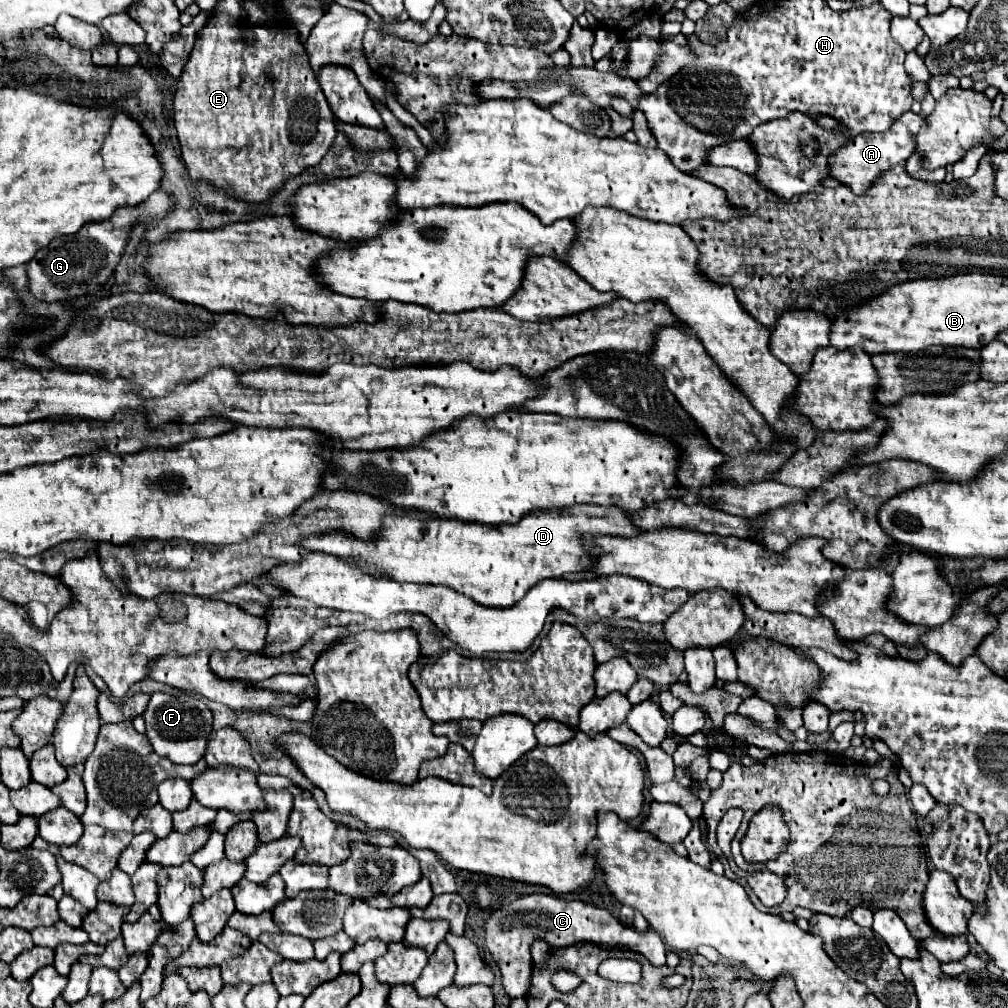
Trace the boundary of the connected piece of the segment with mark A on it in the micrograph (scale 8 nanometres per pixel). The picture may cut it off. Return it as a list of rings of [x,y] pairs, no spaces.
[[[907,111],[903,117],[895,119],[891,129],[883,133],[861,133],[853,137],[853,141],[831,155],[831,177],[839,179],[843,185],[849,185],[855,195],[867,195],[867,189],[871,189],[879,175],[883,175],[891,165],[905,163],[907,157],[911,157],[915,151],[915,137],[923,127],[927,127],[925,117]]]

